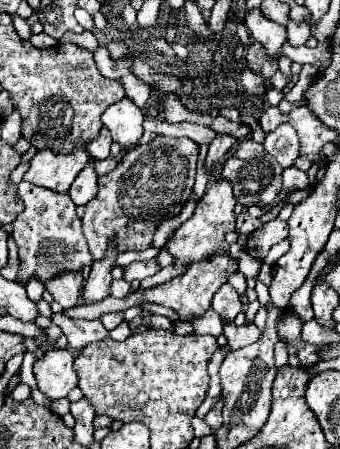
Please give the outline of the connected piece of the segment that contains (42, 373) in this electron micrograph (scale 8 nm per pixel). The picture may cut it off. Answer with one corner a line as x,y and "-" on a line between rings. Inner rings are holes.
50,349
34,361
34,377
38,389
52,401
66,397
76,385
78,377
74,371
76,353
70,349

